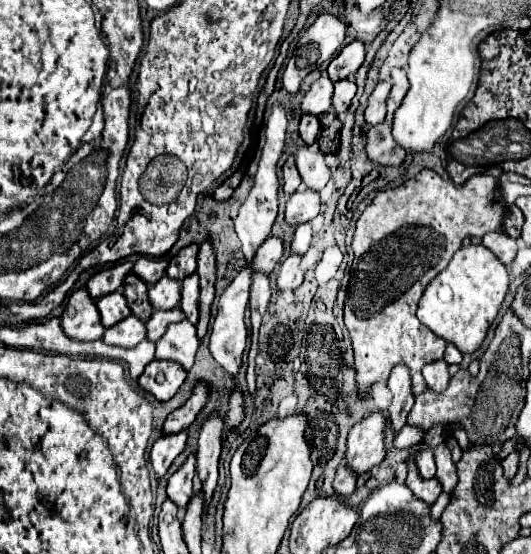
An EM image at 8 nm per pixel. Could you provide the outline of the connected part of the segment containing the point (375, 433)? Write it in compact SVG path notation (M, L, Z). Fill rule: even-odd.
M377 411L351 427L347 439L347 465L353 471L365 473L385 459L385 423L385 415Z

